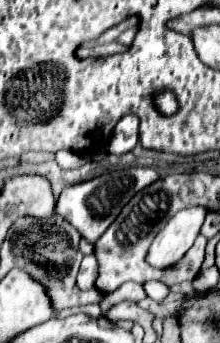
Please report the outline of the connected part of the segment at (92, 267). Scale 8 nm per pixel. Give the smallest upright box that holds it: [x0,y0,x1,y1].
[77,256,97,290]

